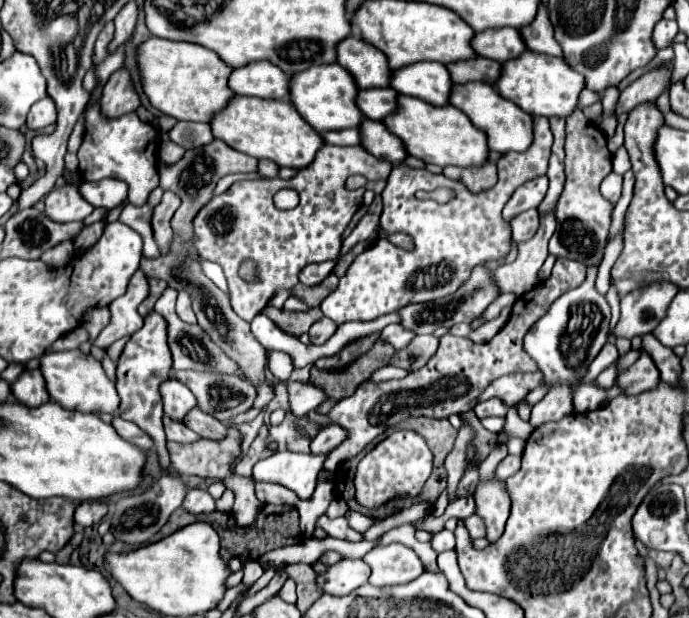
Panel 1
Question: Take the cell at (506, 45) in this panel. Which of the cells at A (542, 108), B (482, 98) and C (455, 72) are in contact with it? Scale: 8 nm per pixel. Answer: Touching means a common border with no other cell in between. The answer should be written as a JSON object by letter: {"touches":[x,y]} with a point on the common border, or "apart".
{"A":{"touches":[513,58]},"B":"apart","C":{"touches":[489,58]}}

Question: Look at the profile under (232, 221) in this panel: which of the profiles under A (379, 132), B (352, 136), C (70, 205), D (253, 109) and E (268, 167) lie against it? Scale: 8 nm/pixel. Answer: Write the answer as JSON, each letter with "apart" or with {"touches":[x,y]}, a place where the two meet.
{"A":{"touches":[375,156]},"B":{"touches":[341,145]},"C":"apart","D":{"touches":[313,158]},"E":{"touches":[270,177]}}

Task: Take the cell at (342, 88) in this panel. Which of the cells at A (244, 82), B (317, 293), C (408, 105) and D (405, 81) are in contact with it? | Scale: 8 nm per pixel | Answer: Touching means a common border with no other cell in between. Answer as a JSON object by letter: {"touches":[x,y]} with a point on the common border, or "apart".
{"A":{"touches":[289,86]},"B":"apart","C":"apart","D":"apart"}

